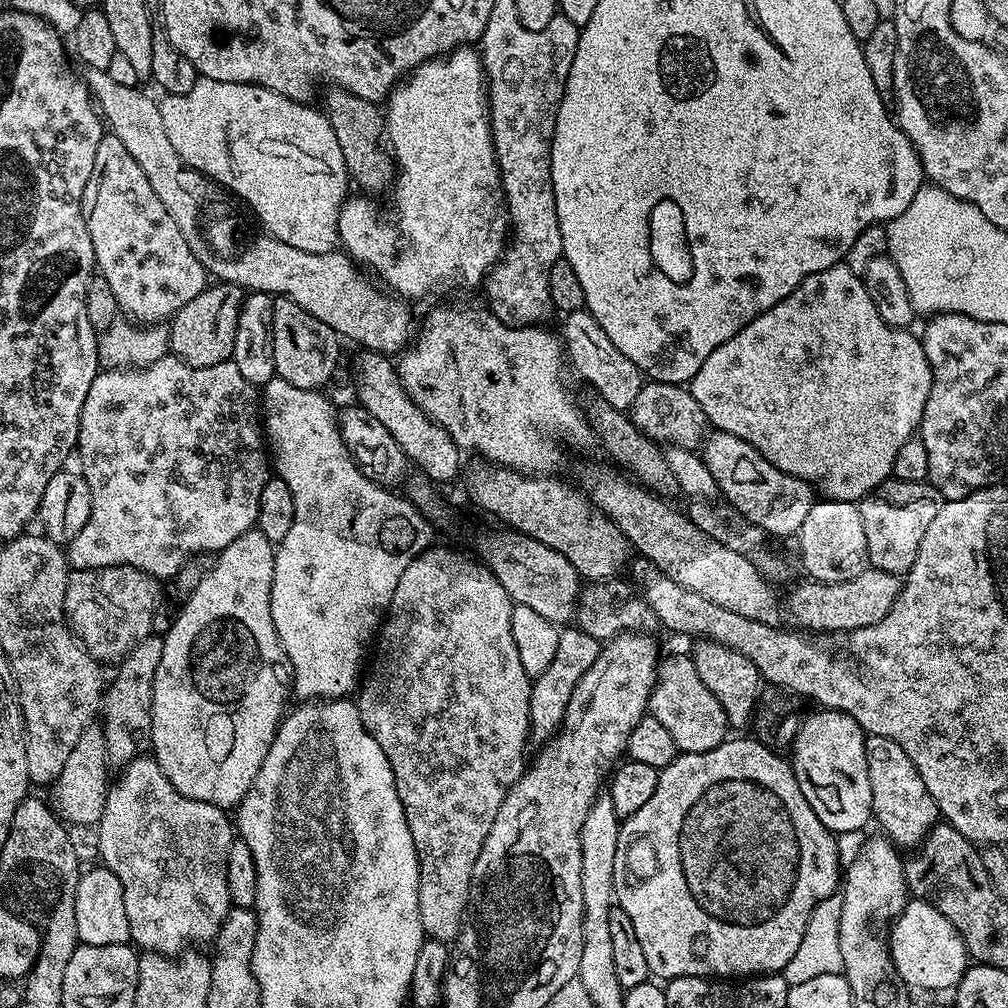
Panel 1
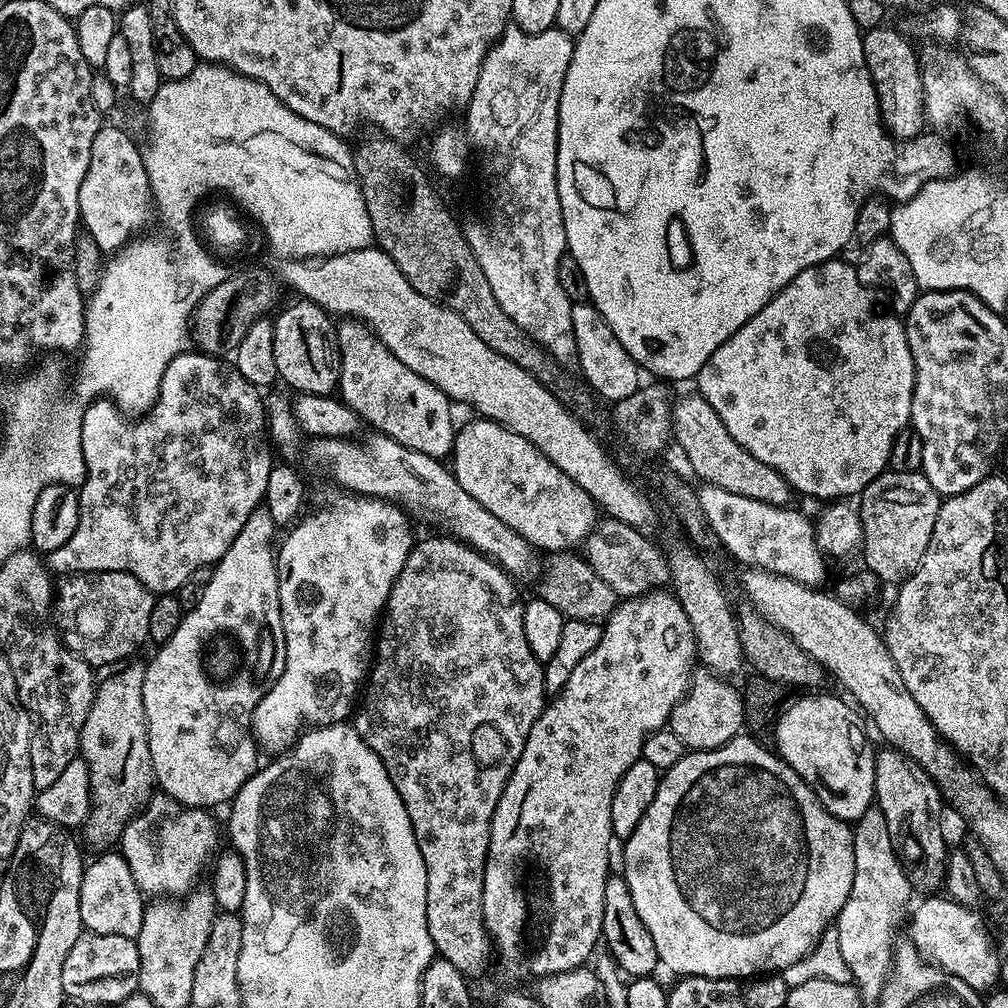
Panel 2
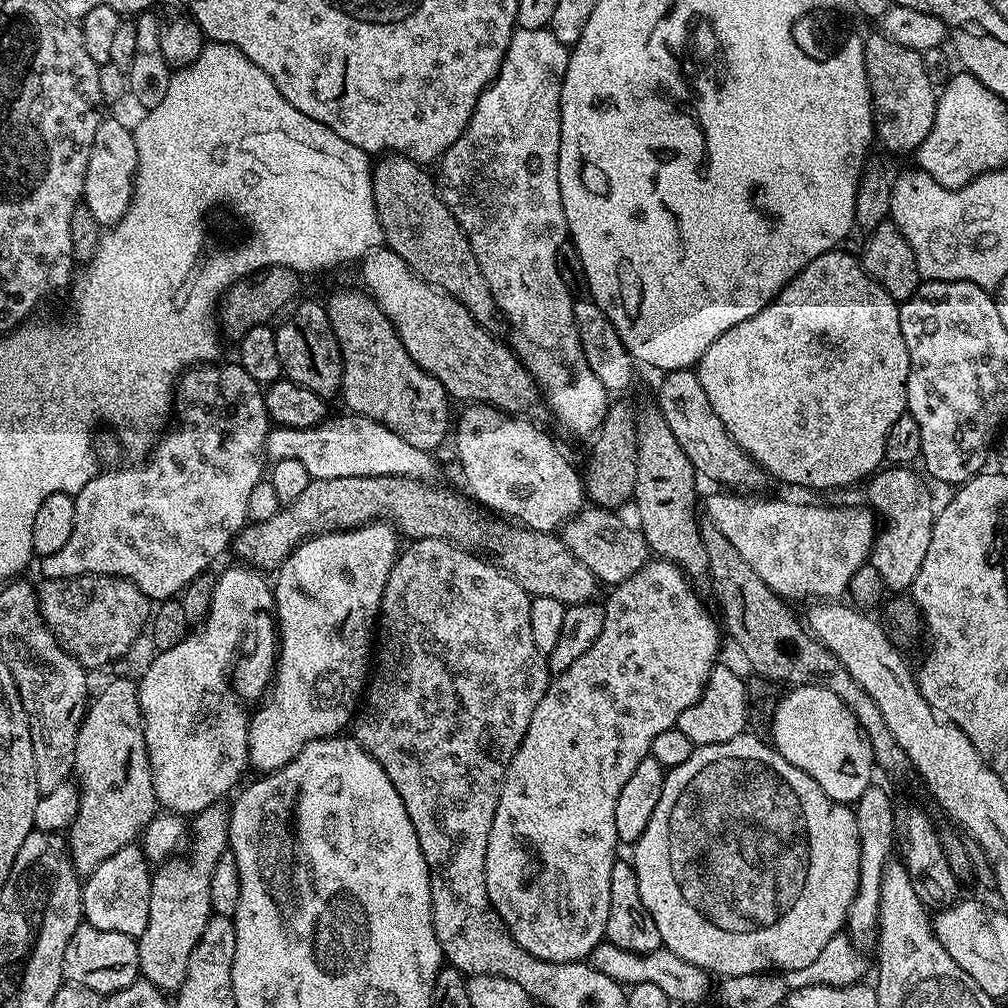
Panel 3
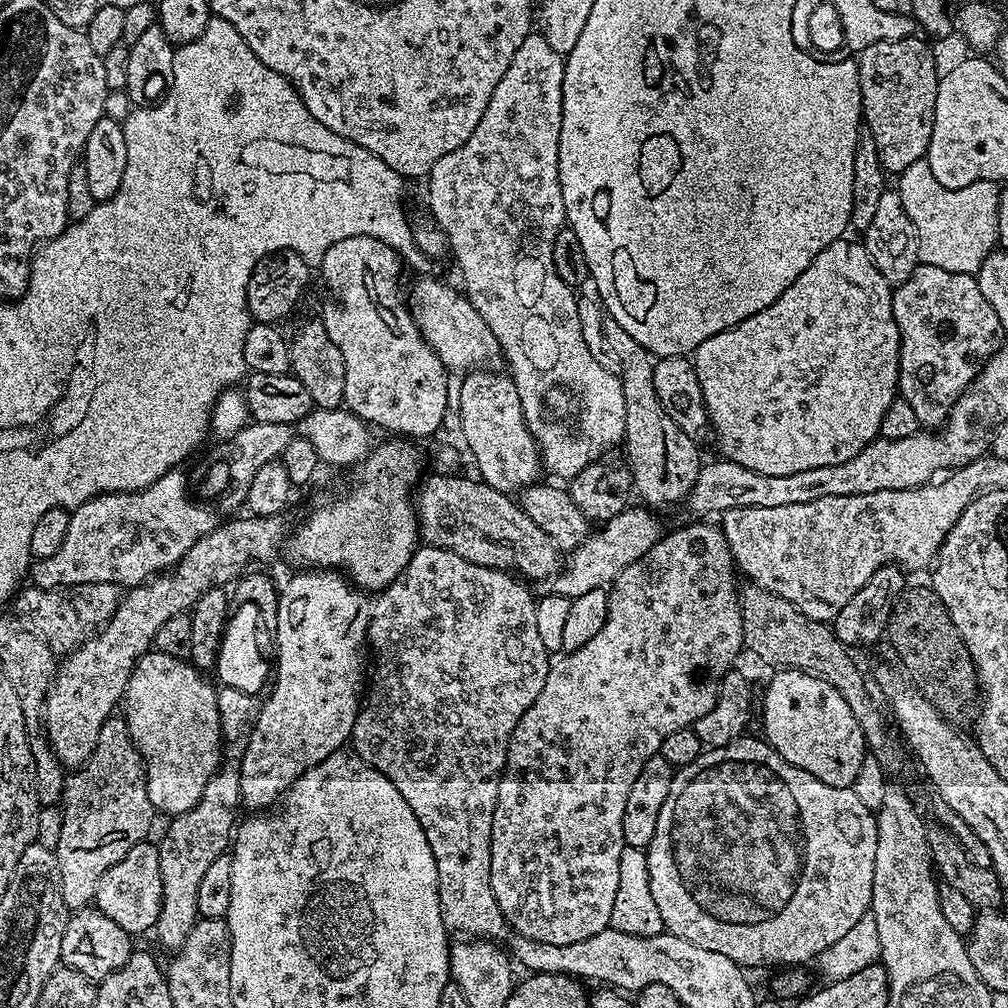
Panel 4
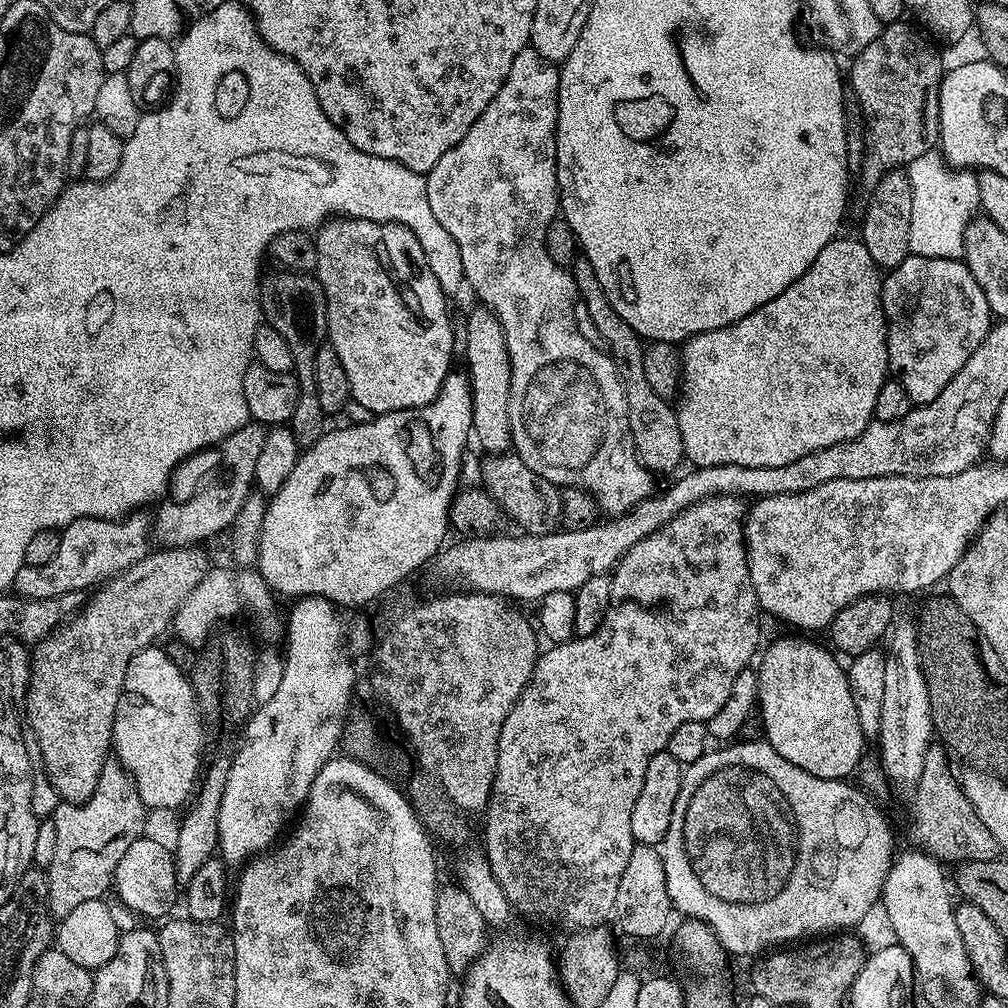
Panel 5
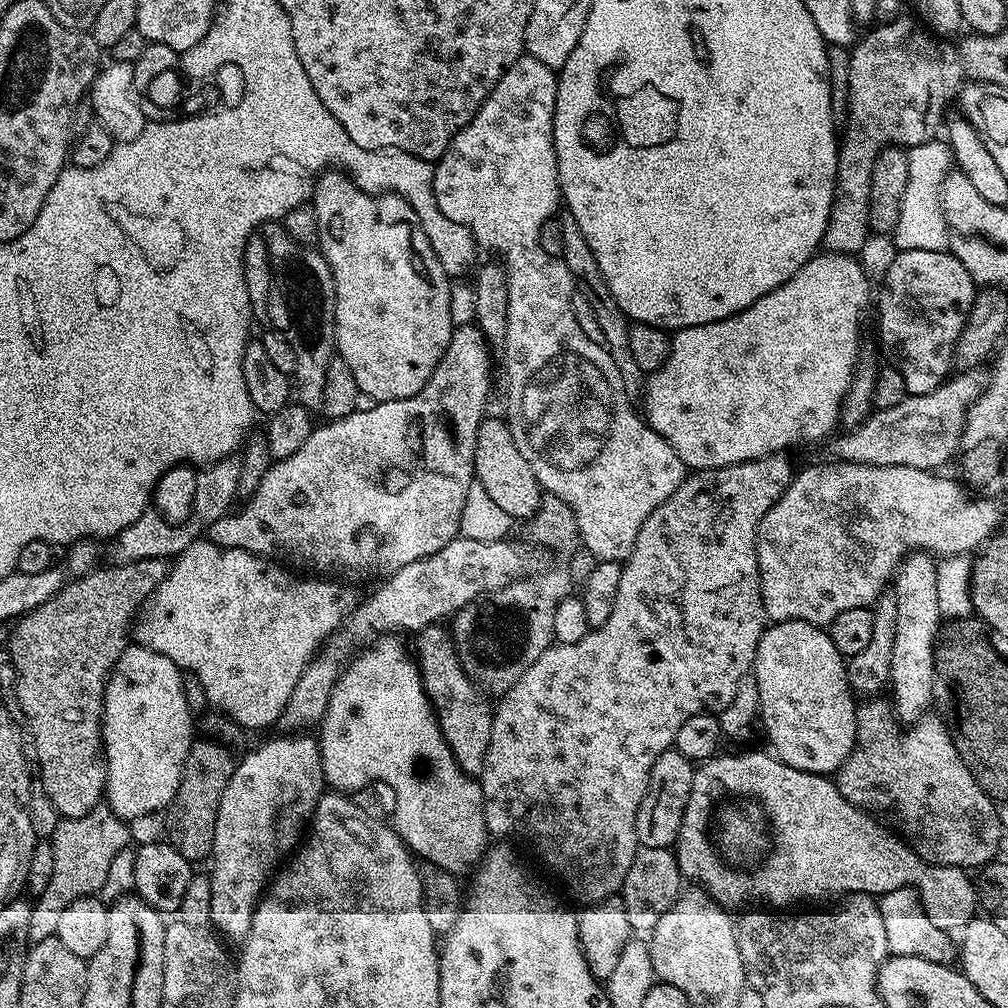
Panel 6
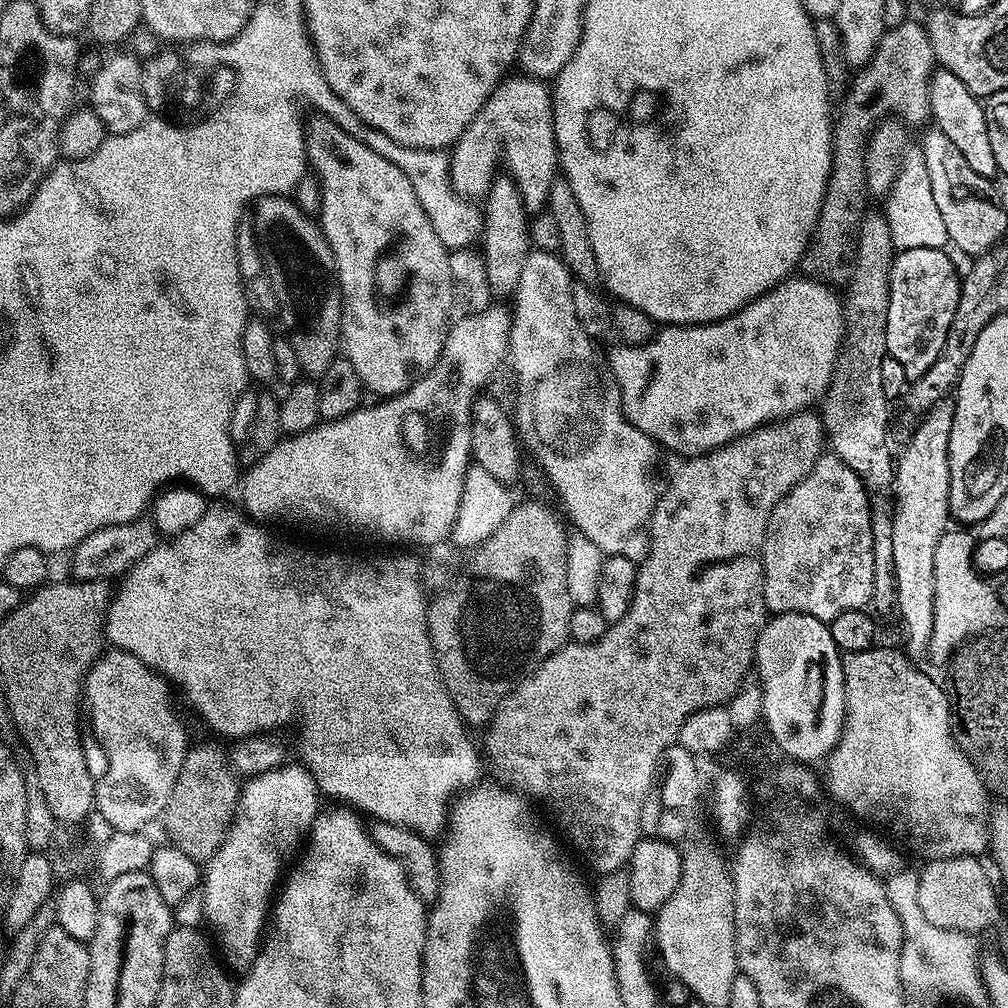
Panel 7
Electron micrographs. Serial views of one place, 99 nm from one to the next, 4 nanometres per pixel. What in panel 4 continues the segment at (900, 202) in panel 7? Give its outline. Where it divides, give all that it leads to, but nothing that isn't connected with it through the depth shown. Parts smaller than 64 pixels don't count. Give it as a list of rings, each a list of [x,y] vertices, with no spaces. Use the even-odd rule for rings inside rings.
[[[927,159],[916,160],[910,166],[906,166],[906,170],[899,173],[898,180],[900,180],[898,191],[902,198],[902,206],[906,206],[906,214],[910,214],[910,222],[914,222],[920,263],[939,266],[941,270],[975,274],[984,259],[998,244],[996,235],[1001,189],[990,180],[979,180],[965,188],[943,188],[934,178]]]

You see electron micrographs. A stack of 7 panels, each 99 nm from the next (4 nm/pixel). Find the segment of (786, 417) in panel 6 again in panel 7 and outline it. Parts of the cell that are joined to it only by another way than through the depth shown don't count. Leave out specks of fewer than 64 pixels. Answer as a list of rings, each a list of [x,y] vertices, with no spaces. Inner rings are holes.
[[[803,274],[793,275],[782,283],[774,285],[770,291],[763,292],[757,300],[752,300],[744,308],[739,308],[735,314],[728,316],[725,320],[715,320],[712,324],[674,324],[664,326],[656,333],[656,337],[642,346],[621,343],[611,353],[607,353],[606,359],[608,368],[614,374],[614,378],[620,387],[622,398],[622,410],[626,418],[642,434],[649,436],[656,441],[661,449],[669,448],[677,452],[680,458],[691,458],[701,456],[703,452],[709,452],[715,448],[721,448],[732,440],[745,436],[763,424],[771,424],[774,420],[783,420],[785,416],[792,416],[795,412],[802,412],[819,405],[824,396],[828,393],[831,385],[831,378],[835,372],[835,366],[841,351],[841,344],[844,341],[844,305],[841,297],[836,297],[837,289],[818,280],[809,280]]]

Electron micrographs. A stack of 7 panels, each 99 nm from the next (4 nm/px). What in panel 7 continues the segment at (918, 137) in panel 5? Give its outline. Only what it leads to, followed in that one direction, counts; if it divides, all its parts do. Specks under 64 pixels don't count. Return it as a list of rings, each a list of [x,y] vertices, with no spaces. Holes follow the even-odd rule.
[[[910,18],[902,26],[887,29],[870,62],[866,62],[851,77],[851,83],[839,105],[840,116],[838,112],[832,126],[832,165],[822,198],[822,210],[812,232],[812,241],[798,265],[799,271],[809,280],[840,286],[851,276],[859,228],[870,208],[864,169],[864,151],[870,134],[881,120],[889,118],[899,118],[909,126],[927,125],[932,115],[930,78],[937,67],[927,27],[923,23],[915,24],[915,19]]]

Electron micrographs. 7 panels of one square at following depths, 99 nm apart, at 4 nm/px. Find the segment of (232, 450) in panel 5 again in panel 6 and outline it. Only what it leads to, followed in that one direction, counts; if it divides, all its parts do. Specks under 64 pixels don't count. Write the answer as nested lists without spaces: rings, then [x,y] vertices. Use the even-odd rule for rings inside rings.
[[[235,455],[227,456],[224,460],[204,466],[195,473],[197,489],[194,490],[194,500],[191,517],[183,524],[172,524],[158,511],[143,512],[138,519],[130,522],[114,537],[116,544],[115,559],[120,562],[130,560],[155,560],[167,561],[169,558],[180,556],[193,542],[208,529],[214,522],[233,511],[232,503],[238,500],[238,474],[240,461]]]

